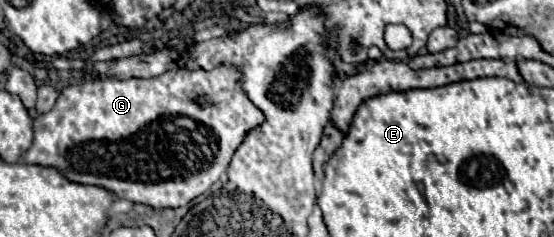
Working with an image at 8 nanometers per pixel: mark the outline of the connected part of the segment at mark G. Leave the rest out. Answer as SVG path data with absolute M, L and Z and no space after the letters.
M221 65L215 67L213 71L191 71L191 69L171 69L165 71L159 77L149 77L149 79L127 79L127 81L117 81L117 79L95 79L95 77L87 77L77 85L69 85L65 87L59 97L57 103L53 105L53 109L45 115L39 115L33 121L33 145L31 149L23 155L25 163L35 163L35 165L43 165L43 167L55 167L61 171L61 175L67 181L73 183L81 183L81 185L97 185L103 187L111 193L115 193L119 199L127 199L133 203L145 203L151 207L183 207L187 205L191 199L199 197L201 193L205 193L215 181L219 181L219 177L227 171L229 161L235 153L235 149L241 145L245 133L249 133L253 127L257 127L259 123L263 123L263 115L261 111L247 99L247 95L243 93L241 85L239 85L239 73L233 67Z

